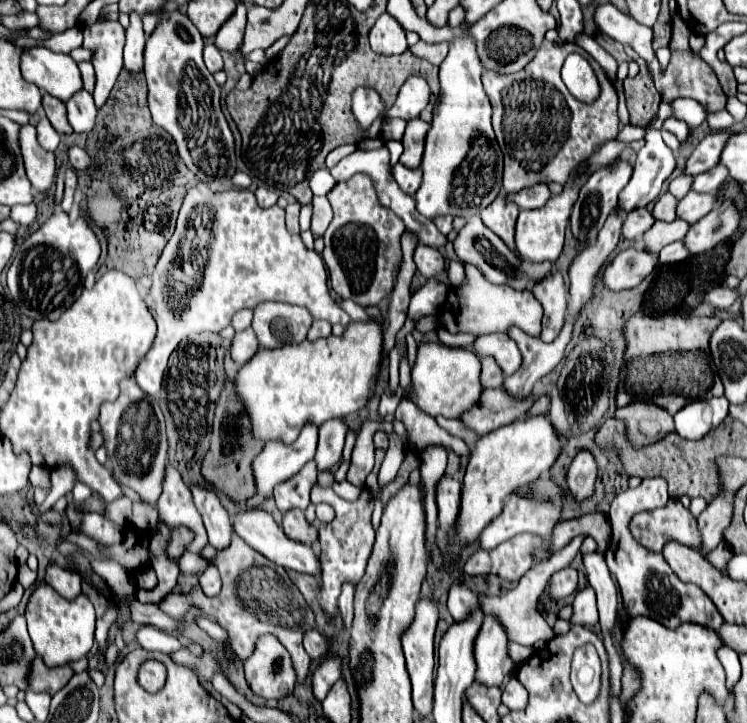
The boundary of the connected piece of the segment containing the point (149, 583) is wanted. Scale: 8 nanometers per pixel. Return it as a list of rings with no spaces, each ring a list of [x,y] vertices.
[[[151,567],[141,569],[141,571],[137,573],[137,577],[135,577],[135,585],[137,585],[139,589],[153,589],[153,587],[157,585],[157,575],[155,575],[155,571],[153,571]]]

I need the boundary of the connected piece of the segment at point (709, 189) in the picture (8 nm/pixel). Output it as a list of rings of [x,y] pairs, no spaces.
[[[717,165],[717,167],[713,167],[713,169],[705,171],[705,173],[695,175],[693,183],[691,183],[691,191],[697,191],[697,193],[717,193],[725,179],[727,179],[727,169],[723,165]]]

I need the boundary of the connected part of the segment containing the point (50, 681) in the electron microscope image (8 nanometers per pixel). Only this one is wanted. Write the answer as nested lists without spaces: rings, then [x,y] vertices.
[[[35,657],[31,663],[31,673],[27,681],[27,691],[45,691],[49,695],[55,695],[73,675],[73,669],[69,665],[61,667],[47,667],[41,657]]]

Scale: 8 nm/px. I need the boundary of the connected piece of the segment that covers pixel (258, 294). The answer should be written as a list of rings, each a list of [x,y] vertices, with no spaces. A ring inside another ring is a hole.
[[[203,183],[191,187],[183,199],[175,233],[153,269],[153,285],[147,295],[147,307],[157,321],[157,339],[135,371],[137,385],[147,395],[155,397],[161,391],[167,375],[167,359],[185,337],[203,331],[219,333],[229,325],[235,311],[253,309],[261,301],[285,301],[301,305],[309,309],[313,319],[327,319],[331,325],[347,325],[347,321],[351,321],[349,315],[329,295],[327,269],[321,255],[307,249],[299,235],[291,235],[285,229],[285,211],[281,207],[273,205],[269,209],[261,209],[255,201],[255,195],[247,189],[211,193],[211,189]],[[203,204],[215,211],[211,251],[208,252],[205,263],[204,278],[192,289],[189,309],[185,313],[175,313],[167,303],[167,295],[171,289],[169,271],[179,267],[179,241],[185,237],[186,227],[191,222],[196,207]]]

